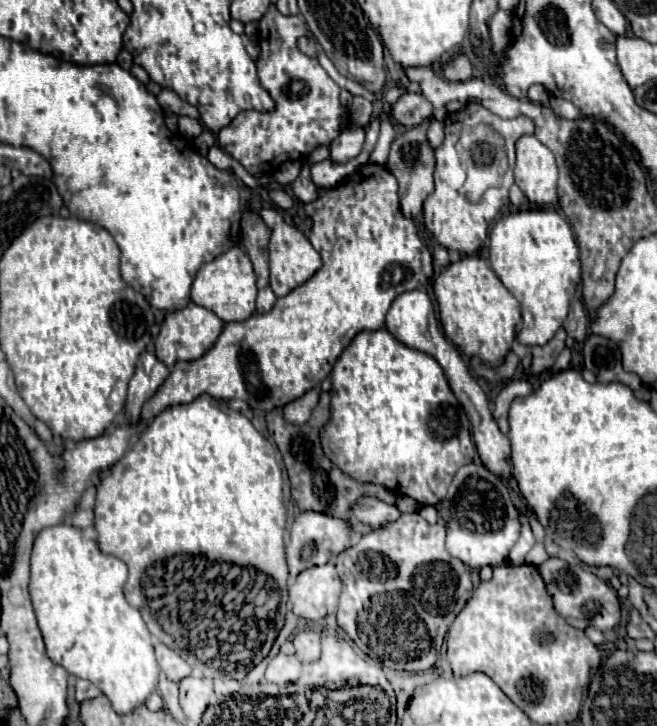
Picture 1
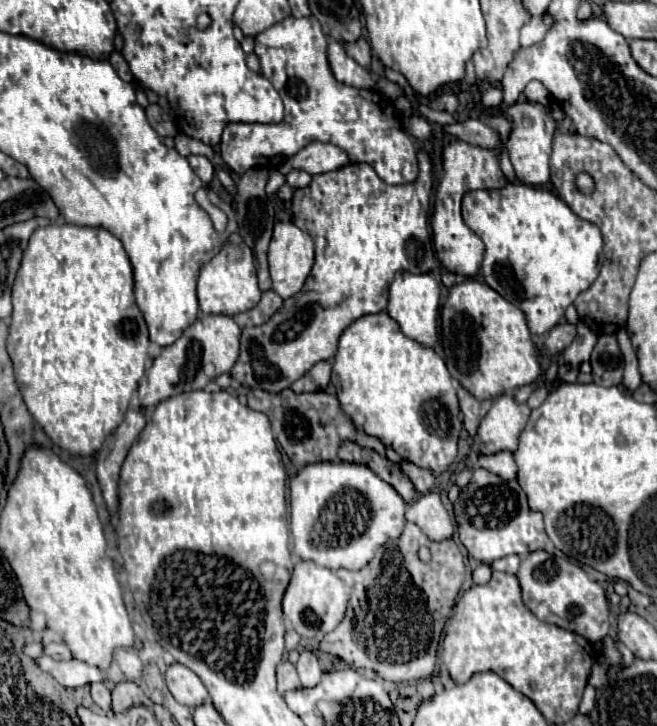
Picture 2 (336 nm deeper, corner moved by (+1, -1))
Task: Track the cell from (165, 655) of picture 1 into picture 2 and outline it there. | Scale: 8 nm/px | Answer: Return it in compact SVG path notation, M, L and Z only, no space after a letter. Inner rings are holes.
M175 663L167 669L167 687L171 695L185 707L197 707L209 699L201 679L181 663Z

